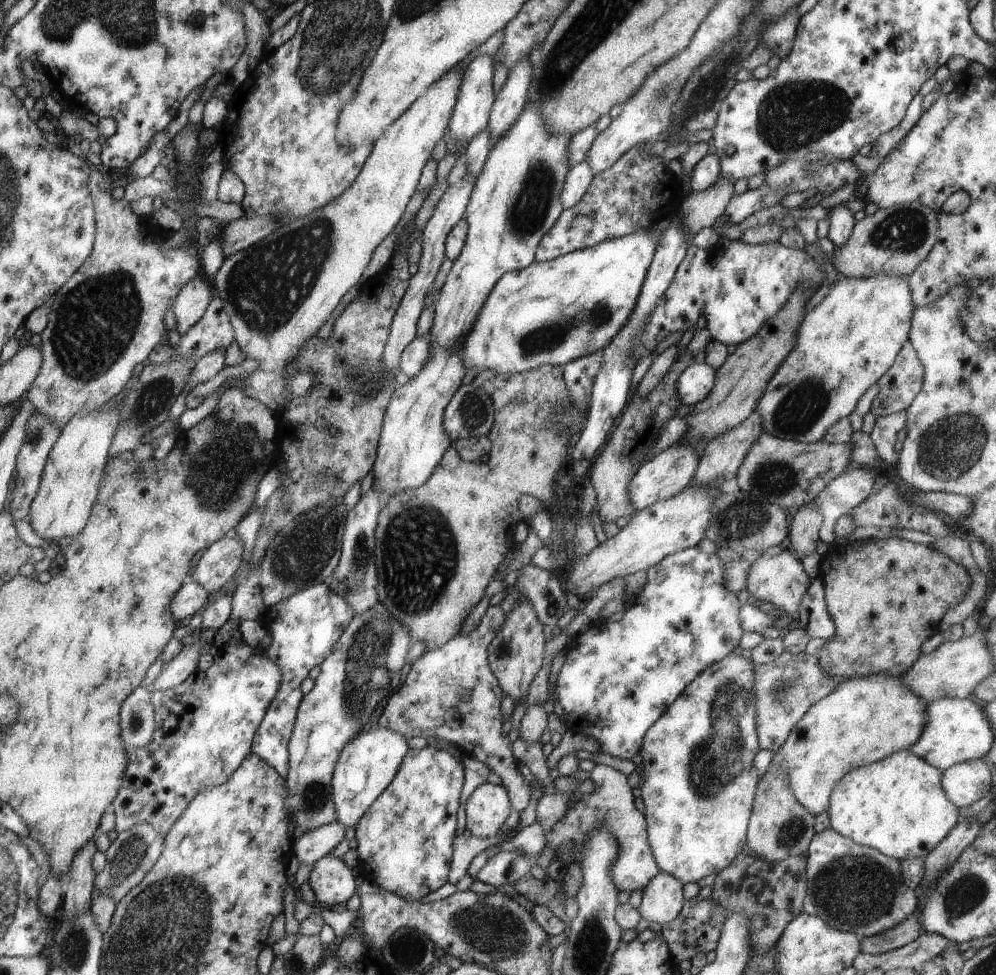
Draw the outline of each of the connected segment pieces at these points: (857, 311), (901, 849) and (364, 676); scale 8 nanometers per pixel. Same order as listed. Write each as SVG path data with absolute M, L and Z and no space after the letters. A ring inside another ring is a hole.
M838 273L838 280L831 285L828 296L812 312L806 314L800 329L797 331L797 345L794 346L792 353L785 359L785 362L782 362L780 369L774 374L772 381L769 383L764 397L758 402L756 411L764 419L764 432L780 439L794 440L805 444L822 441L828 430L841 421L843 417L848 417L852 412L855 412L858 402L861 401L865 393L889 373L894 362L897 361L898 354L901 353L905 343L909 341L915 310L912 287L909 286L909 280L906 277L881 273L871 278L851 278Z
M903 749L872 765L853 769L837 783L832 793L828 814L830 826L838 834L898 860L909 857L924 859L933 852L960 820L960 808L945 794L942 781L944 772L919 758L913 751Z
M378 602L368 611L355 614L340 641L334 646L333 652L326 656L325 662L320 665L321 672L314 680L314 688L301 701L293 727L293 737L289 742L289 773L285 784L289 792L287 806L296 827L308 832L337 820L332 781L341 751L360 732L360 726L370 720L378 702L398 691L402 668L406 664L406 654L408 648L412 647L412 642L415 642L415 639L410 635L409 629L387 615L382 602Z

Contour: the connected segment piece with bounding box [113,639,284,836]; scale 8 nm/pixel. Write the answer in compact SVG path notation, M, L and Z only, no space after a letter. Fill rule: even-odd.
M243 639L217 649L214 664L208 670L198 670L176 687L151 693L156 736L153 736L150 748L134 750L132 760L128 762L121 789L113 799L116 832L122 833L137 823L146 822L166 836L203 789L227 782L251 754L254 735L280 688L284 672L265 656L262 649L252 648Z

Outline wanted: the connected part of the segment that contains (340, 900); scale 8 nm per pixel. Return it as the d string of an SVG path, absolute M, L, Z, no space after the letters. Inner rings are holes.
M334 855L320 858L314 865L308 884L315 898L329 908L346 904L356 892L356 878L352 870Z

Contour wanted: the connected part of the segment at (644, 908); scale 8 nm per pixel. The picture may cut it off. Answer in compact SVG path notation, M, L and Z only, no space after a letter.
M661 872L647 885L643 892L640 907L637 909L646 921L666 926L680 914L684 896L682 882L668 872Z

